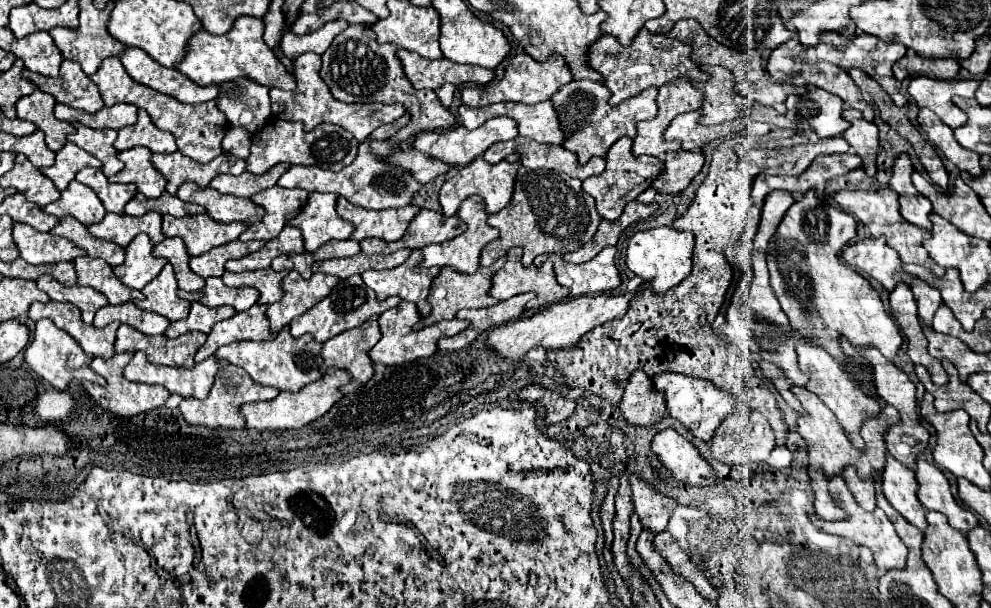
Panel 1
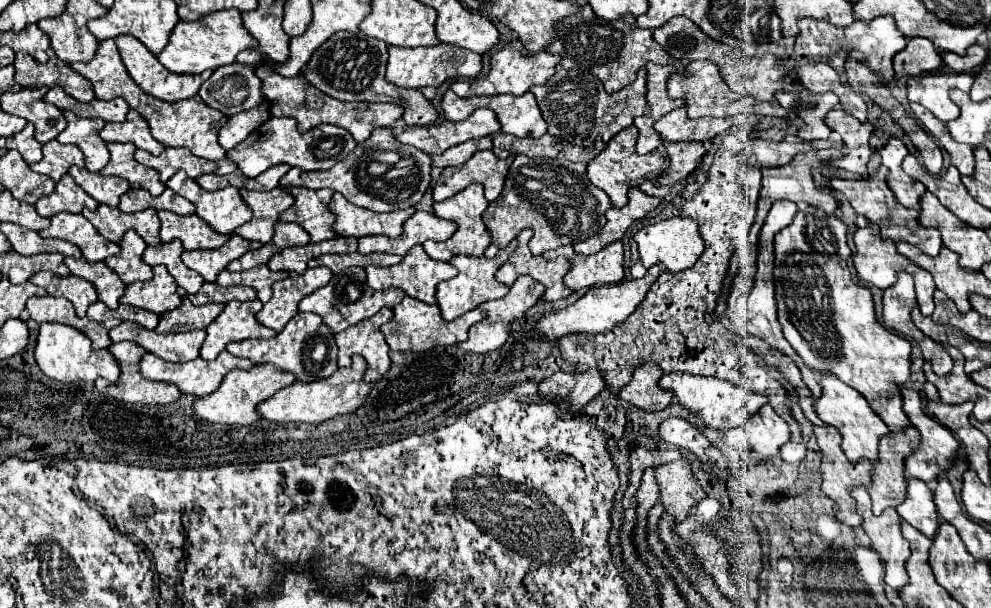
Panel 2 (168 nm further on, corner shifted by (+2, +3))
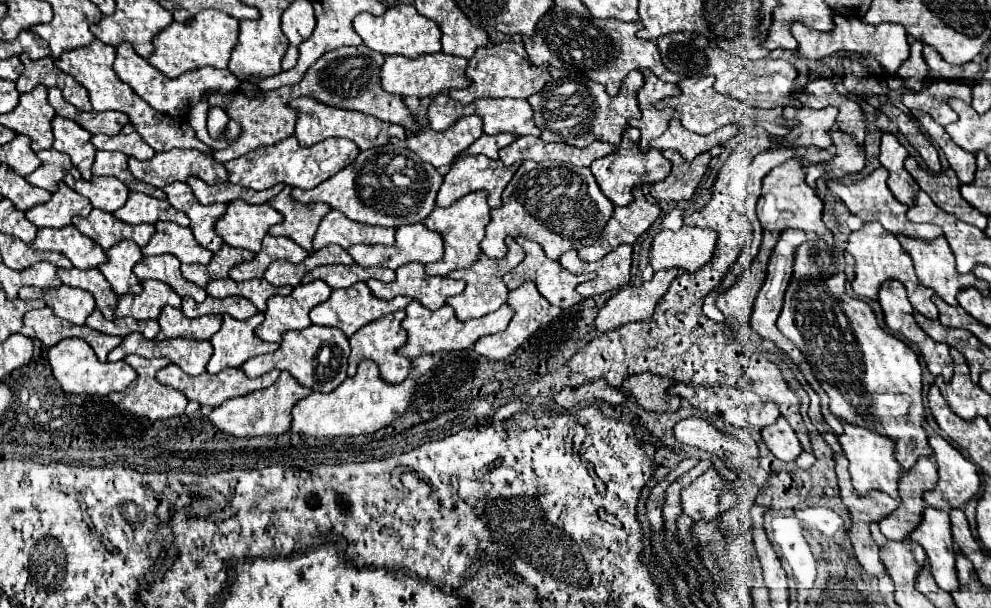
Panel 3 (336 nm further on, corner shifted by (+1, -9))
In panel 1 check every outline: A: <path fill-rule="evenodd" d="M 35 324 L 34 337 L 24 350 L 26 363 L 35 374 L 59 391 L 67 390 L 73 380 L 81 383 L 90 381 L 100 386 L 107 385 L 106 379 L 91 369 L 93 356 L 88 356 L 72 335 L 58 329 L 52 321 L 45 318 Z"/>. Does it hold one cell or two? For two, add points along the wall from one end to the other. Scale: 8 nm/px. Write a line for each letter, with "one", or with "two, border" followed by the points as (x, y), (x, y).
A: one

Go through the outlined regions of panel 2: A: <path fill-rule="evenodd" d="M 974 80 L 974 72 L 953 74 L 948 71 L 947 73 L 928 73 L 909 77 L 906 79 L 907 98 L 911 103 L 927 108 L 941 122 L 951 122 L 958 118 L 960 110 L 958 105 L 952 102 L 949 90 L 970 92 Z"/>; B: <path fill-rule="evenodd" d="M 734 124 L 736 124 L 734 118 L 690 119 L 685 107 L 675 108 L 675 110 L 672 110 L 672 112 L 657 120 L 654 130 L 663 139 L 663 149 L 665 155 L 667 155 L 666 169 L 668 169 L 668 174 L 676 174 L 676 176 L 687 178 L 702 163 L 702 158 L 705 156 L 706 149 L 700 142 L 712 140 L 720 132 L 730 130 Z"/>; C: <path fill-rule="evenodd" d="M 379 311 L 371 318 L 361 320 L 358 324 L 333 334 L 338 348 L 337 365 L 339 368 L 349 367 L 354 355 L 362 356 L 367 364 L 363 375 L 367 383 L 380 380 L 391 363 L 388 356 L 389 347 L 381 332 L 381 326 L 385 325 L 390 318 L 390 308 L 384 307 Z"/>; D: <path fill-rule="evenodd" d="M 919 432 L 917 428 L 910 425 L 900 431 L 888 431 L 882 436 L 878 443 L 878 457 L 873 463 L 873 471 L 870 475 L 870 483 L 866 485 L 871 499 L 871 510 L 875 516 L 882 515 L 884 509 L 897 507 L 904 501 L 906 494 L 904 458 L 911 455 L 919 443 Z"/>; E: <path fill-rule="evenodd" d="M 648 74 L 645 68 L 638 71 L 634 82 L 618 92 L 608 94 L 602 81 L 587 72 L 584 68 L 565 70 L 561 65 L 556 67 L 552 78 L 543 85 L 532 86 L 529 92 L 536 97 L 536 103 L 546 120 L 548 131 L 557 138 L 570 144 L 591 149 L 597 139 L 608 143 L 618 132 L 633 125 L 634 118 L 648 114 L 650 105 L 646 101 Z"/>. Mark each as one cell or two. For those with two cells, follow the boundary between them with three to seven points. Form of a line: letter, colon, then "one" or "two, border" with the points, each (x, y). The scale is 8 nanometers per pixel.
A: one
B: two, border (663, 141), (694, 140), (699, 142)
C: one
D: one
E: one

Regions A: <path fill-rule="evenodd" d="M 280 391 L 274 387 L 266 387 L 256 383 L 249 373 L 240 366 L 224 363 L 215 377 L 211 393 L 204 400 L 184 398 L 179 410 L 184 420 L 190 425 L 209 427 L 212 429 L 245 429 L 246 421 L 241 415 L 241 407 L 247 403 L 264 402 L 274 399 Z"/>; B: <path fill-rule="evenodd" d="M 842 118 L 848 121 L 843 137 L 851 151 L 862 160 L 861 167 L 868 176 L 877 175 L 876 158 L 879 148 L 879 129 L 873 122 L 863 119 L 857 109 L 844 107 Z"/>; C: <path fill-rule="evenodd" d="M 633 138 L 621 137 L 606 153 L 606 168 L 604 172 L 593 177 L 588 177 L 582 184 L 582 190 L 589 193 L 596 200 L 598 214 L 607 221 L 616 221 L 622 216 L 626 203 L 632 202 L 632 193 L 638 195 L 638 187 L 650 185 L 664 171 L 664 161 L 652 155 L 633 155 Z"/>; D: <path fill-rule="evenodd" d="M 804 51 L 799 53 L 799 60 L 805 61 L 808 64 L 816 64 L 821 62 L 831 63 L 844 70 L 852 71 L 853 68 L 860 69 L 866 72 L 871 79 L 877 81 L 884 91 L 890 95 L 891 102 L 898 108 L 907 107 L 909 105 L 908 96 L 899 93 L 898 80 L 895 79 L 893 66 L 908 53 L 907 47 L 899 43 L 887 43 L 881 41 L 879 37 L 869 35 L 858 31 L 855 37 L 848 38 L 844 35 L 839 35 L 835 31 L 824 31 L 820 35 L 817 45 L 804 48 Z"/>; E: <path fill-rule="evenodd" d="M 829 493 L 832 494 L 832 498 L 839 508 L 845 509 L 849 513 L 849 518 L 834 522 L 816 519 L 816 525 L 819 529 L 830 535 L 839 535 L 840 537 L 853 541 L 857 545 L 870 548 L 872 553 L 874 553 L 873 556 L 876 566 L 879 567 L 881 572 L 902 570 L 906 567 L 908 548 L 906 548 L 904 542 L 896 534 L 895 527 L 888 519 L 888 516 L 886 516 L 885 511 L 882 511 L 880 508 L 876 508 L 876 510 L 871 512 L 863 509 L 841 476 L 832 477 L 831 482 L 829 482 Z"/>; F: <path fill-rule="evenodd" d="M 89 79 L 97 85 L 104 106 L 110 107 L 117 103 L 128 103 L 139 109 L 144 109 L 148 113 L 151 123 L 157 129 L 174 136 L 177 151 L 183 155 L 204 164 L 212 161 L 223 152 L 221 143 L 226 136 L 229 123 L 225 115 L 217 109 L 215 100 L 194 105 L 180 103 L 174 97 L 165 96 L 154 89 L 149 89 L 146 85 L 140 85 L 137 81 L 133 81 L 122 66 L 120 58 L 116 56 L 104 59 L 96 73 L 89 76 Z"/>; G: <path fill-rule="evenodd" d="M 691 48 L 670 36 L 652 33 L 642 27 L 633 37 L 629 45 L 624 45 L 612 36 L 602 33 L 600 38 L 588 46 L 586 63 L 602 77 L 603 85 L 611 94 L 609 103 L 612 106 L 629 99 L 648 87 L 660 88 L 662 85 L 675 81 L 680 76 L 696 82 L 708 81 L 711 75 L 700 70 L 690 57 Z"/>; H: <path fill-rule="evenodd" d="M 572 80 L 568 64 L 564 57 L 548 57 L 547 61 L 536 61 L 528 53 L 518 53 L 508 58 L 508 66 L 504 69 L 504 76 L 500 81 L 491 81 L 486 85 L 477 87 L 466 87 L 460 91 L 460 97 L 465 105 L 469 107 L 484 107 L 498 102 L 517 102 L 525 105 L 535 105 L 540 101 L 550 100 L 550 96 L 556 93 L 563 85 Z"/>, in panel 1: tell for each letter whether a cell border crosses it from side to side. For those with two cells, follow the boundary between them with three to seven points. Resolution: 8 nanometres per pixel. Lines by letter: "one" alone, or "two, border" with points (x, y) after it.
A: one
B: one
C: one
D: one
E: one
F: one
G: one
H: one

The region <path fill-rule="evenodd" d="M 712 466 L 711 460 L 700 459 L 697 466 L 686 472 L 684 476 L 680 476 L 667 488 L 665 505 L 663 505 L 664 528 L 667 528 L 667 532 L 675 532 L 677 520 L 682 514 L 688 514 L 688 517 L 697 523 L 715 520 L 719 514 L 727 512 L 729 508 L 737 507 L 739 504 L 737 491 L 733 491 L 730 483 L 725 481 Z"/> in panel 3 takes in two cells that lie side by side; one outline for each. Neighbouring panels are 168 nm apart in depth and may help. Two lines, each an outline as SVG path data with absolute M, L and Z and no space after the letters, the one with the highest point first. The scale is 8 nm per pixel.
M700 459L697 466L686 472L684 476L680 476L677 481L667 488L665 505L663 505L664 528L667 528L667 532L675 532L677 520L682 515L681 494L684 487L690 486L695 479L702 476L712 466L713 462L711 460Z
M711 467L681 494L682 514L688 514L694 523L711 521L739 504L737 491Z

